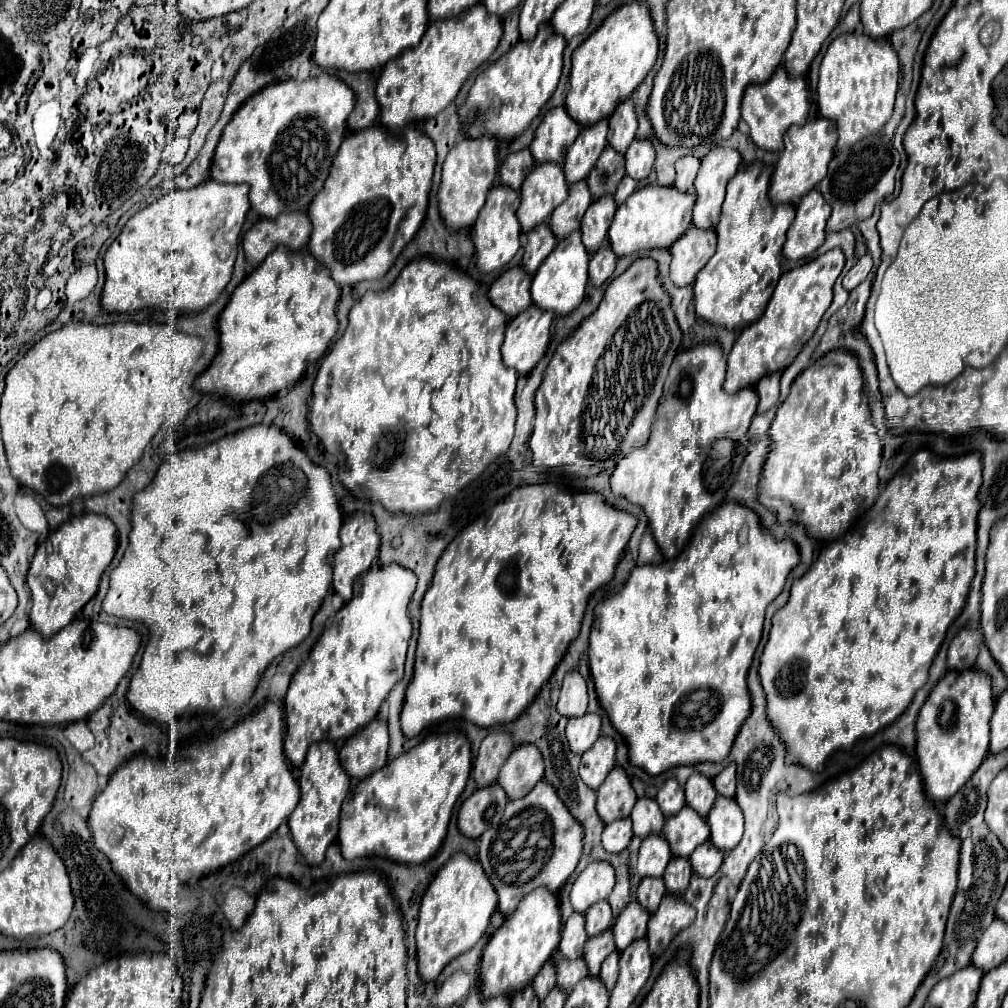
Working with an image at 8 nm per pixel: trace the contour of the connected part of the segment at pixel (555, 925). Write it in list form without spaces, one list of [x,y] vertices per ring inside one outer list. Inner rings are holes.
[[[548,889],[530,891],[520,907],[488,939],[480,959],[480,997],[488,1001],[496,995],[512,995],[532,983],[540,967],[552,957],[560,943],[560,909]]]

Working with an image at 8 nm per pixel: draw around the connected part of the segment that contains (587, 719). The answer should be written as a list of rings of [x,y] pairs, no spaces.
[[[586,713],[582,717],[572,717],[568,719],[566,725],[566,739],[570,749],[576,755],[586,753],[594,741],[600,737],[600,715],[596,713]]]

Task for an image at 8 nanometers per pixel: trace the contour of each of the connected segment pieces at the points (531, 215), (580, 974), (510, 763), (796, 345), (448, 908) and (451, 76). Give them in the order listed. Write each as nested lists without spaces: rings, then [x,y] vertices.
[[[542,163],[536,165],[536,171],[532,171],[532,175],[528,175],[528,179],[524,179],[524,187],[520,189],[520,209],[516,211],[520,227],[524,233],[532,231],[536,225],[544,223],[550,219],[552,211],[568,197],[568,183],[564,179],[564,171],[560,165],[556,163]]]
[[[558,951],[554,953],[554,967],[556,967],[556,975],[558,975],[558,987],[564,993],[572,993],[574,985],[588,975],[588,967],[582,957],[576,961],[568,961]]]
[[[518,745],[510,753],[508,761],[500,769],[498,783],[504,787],[508,799],[520,799],[532,791],[532,787],[544,775],[542,753],[534,745]]]
[[[832,249],[780,277],[764,315],[742,331],[728,355],[728,373],[724,381],[726,393],[736,393],[744,387],[754,387],[764,377],[764,373],[768,375],[774,371],[784,371],[794,361],[794,357],[814,335],[822,315],[830,307],[832,285],[838,279],[842,267],[844,253],[840,249]]]
[[[464,853],[452,855],[428,885],[420,905],[416,927],[416,957],[418,973],[424,981],[434,981],[452,959],[476,945],[476,941],[486,931],[492,913],[496,911],[496,903],[496,889],[492,887],[488,875],[484,875],[480,863]]]
[[[482,3],[462,11],[456,19],[430,23],[418,47],[404,51],[388,61],[378,79],[376,101],[380,105],[380,123],[388,131],[400,131],[410,121],[422,121],[452,103],[468,75],[484,63],[502,37],[502,21],[490,15]]]

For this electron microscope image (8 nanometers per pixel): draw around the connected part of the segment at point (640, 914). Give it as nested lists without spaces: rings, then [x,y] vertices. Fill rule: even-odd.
[[[630,901],[628,907],[624,907],[624,911],[620,911],[620,915],[616,917],[616,921],[612,925],[616,949],[624,951],[624,947],[628,947],[628,943],[632,943],[636,939],[644,939],[648,919],[650,919],[650,913],[644,911],[640,907],[640,903]]]

